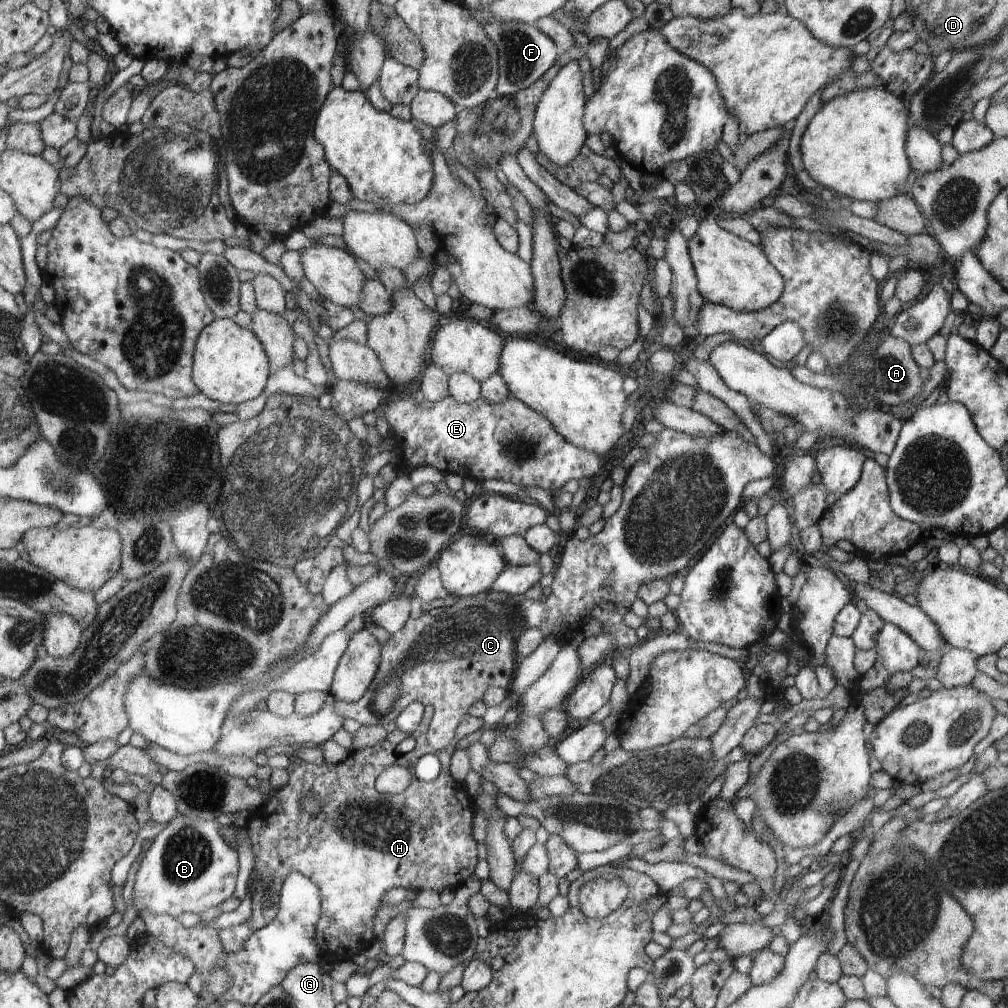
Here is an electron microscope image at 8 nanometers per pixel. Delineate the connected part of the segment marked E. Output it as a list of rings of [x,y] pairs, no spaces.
[[[450,396],[439,400],[438,402],[431,403],[424,399],[421,404],[417,404],[412,398],[408,400],[396,400],[392,402],[389,406],[386,406],[384,410],[386,420],[388,420],[391,429],[387,437],[392,439],[394,442],[394,450],[398,454],[398,460],[396,464],[392,464],[394,469],[397,471],[405,471],[411,468],[411,470],[416,469],[419,466],[431,466],[436,470],[440,470],[442,473],[456,473],[463,476],[465,479],[472,479],[475,481],[483,482],[485,480],[505,480],[506,482],[512,482],[516,486],[539,486],[543,488],[546,492],[555,494],[555,492],[562,490],[562,487],[568,480],[582,480],[582,478],[594,478],[594,474],[600,470],[600,458],[596,453],[591,453],[590,451],[584,450],[576,445],[568,442],[558,430],[554,428],[553,424],[545,416],[542,416],[538,411],[535,411],[532,407],[526,406],[526,403],[509,396],[504,402],[501,403],[489,403],[484,399],[480,398],[477,401],[471,403],[462,403],[455,398]]]

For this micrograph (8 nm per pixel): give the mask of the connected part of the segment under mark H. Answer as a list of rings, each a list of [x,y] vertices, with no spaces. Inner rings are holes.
[[[426,705],[422,720],[411,733],[395,728],[382,742],[378,742],[372,747],[350,752],[346,760],[340,764],[324,762],[322,765],[315,765],[303,762],[291,764],[287,768],[288,784],[282,789],[278,789],[260,810],[256,810],[250,815],[246,826],[255,856],[252,880],[250,881],[253,913],[241,925],[221,930],[221,941],[224,943],[227,953],[237,953],[246,940],[252,936],[252,933],[274,920],[279,909],[277,902],[281,886],[284,884],[285,878],[293,872],[306,875],[321,888],[321,920],[317,922],[316,926],[316,942],[321,949],[321,958],[333,964],[349,961],[364,952],[364,948],[368,948],[368,944],[372,940],[376,940],[372,934],[372,918],[376,914],[376,908],[382,902],[382,892],[402,886],[407,889],[414,888],[418,892],[434,890],[441,894],[446,888],[454,888],[476,873],[476,866],[479,863],[478,852],[476,852],[478,844],[474,842],[474,836],[472,836],[472,820],[474,820],[476,802],[464,790],[464,785],[458,784],[450,774],[450,756],[455,751],[454,747],[436,750],[428,742],[428,730],[433,711],[432,705]],[[408,737],[416,740],[414,749],[409,753],[396,753],[394,751],[396,746]],[[424,755],[434,755],[440,759],[441,771],[434,780],[423,781],[414,774],[416,762]],[[392,765],[409,768],[410,772],[414,774],[412,782],[404,792],[382,793],[376,787],[376,780],[385,768]],[[305,797],[312,797],[320,801],[320,812],[310,814],[307,810],[301,809]],[[262,875],[271,878],[268,891],[260,889],[259,878]],[[269,897],[272,903],[265,908],[265,900]]]

